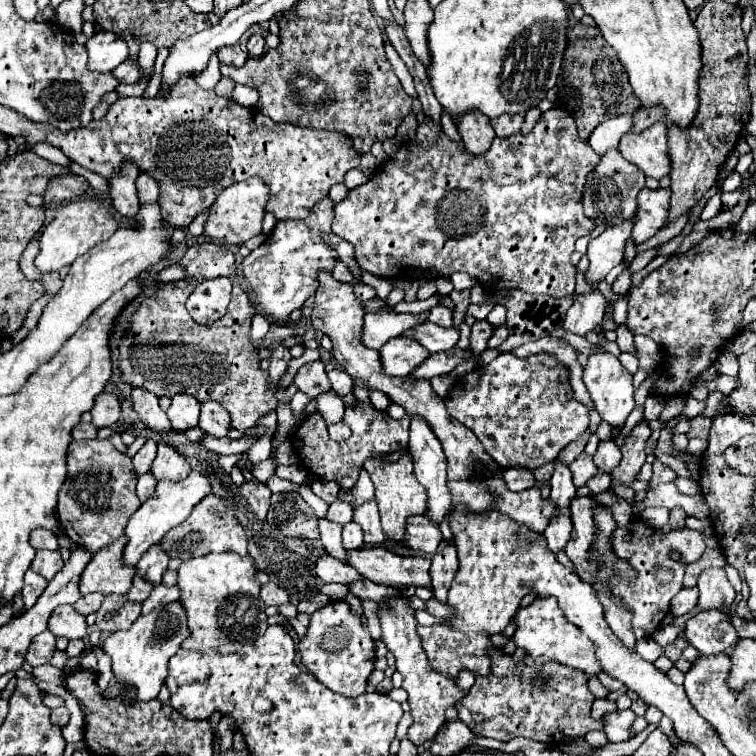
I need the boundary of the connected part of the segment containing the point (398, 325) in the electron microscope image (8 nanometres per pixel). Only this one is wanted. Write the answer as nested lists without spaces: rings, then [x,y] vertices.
[[[371,312],[365,314],[363,320],[363,346],[375,348],[383,346],[383,342],[403,334],[411,326],[417,326],[427,320],[427,312],[423,314],[397,314],[397,312]]]

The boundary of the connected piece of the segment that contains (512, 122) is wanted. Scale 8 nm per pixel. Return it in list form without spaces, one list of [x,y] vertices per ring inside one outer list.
[[[503,114],[503,116],[495,118],[495,120],[491,120],[491,126],[493,126],[495,134],[501,136],[501,138],[517,134],[521,130],[521,124],[523,124],[523,116],[521,114],[511,114],[511,116]]]

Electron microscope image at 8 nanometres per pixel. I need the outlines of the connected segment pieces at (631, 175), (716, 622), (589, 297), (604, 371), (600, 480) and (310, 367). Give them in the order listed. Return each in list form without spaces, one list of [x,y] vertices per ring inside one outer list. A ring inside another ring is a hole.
[[[607,150],[601,154],[599,164],[587,174],[585,190],[583,190],[583,212],[587,218],[595,220],[595,224],[615,226],[631,220],[637,208],[637,194],[645,186],[645,176],[639,168],[627,162],[619,150]]]
[[[707,610],[689,618],[685,624],[685,636],[703,656],[719,654],[739,640],[729,616],[721,610]]]
[[[597,290],[577,296],[573,306],[565,314],[563,330],[573,332],[577,336],[585,336],[587,332],[591,332],[599,326],[599,322],[603,320],[605,308],[607,308],[607,300]]]
[[[593,344],[593,352],[589,354],[587,366],[583,368],[583,384],[589,392],[589,396],[595,402],[595,410],[599,412],[599,416],[609,422],[611,426],[619,426],[623,428],[627,416],[631,414],[631,410],[635,408],[633,402],[633,386],[631,386],[631,372],[627,372],[627,368],[623,368],[623,364],[619,362],[617,356],[605,352],[599,344]]]
[[[597,472],[597,476],[587,482],[587,488],[591,490],[591,496],[599,496],[599,494],[607,492],[609,484],[611,484],[611,476],[607,472]]]
[[[321,360],[301,366],[299,372],[297,372],[297,376],[295,376],[295,384],[307,396],[317,396],[321,392],[331,390],[331,382],[327,378],[325,364]]]

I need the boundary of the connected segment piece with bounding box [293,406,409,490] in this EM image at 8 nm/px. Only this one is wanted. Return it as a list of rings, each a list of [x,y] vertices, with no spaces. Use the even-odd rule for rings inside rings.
[[[347,406],[343,422],[351,428],[351,438],[345,442],[335,442],[329,438],[327,424],[319,412],[307,416],[293,434],[293,446],[301,452],[311,472],[317,478],[337,482],[339,488],[343,490],[349,490],[355,486],[359,468],[363,466],[367,458],[395,452],[407,446],[407,440],[409,440],[409,416],[407,414],[401,420],[393,420],[387,412],[381,412],[373,406],[357,406],[357,408]]]

